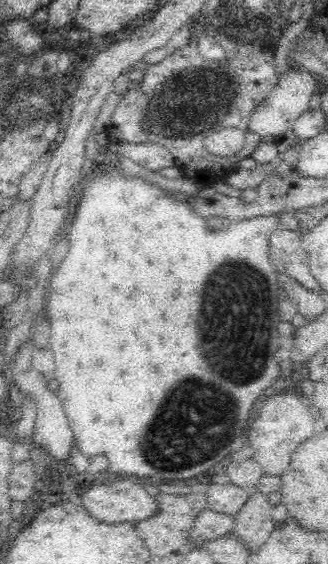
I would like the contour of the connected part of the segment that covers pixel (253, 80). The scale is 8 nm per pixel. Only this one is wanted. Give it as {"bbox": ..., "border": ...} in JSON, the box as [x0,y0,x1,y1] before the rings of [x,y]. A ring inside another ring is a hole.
{"bbox":[106,35,279,184],"border":[[[220,35],[219,43],[226,51],[226,63],[213,61],[201,56],[197,49],[197,41],[190,39],[185,46],[175,50],[157,64],[147,64],[138,89],[128,90],[119,101],[106,127],[108,141],[124,141],[125,143],[158,143],[163,145],[173,156],[174,165],[183,176],[193,182],[212,184],[218,182],[229,171],[235,170],[241,159],[250,157],[251,152],[261,143],[261,136],[249,130],[249,118],[273,89],[279,79],[275,72],[273,42],[270,37],[247,43],[237,41],[228,35]],[[234,127],[244,130],[245,145],[229,155],[217,157],[209,153],[204,146],[204,139],[211,133],[223,128]]]}

